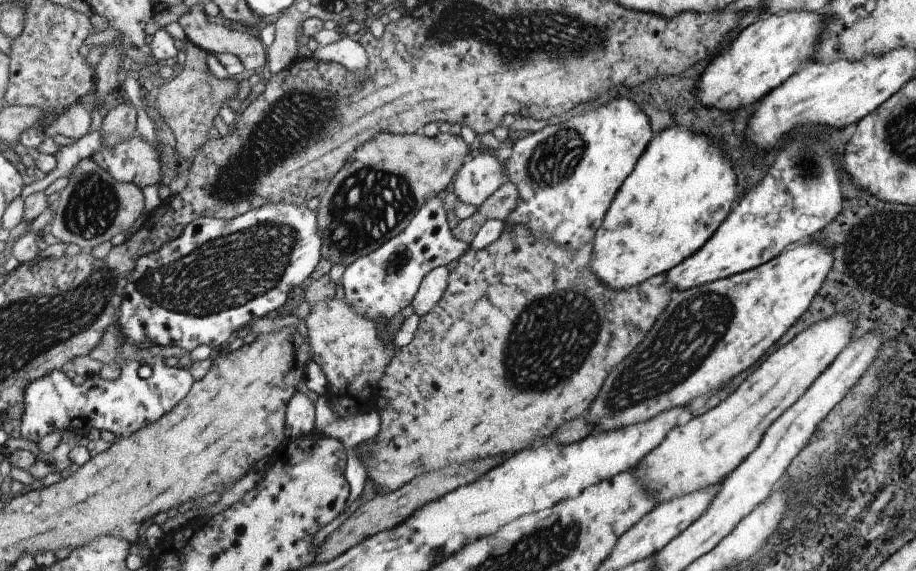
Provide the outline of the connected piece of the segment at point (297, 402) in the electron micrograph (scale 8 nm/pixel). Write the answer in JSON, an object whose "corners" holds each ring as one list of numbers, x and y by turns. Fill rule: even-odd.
{"corners":[[296,392,290,400,285,419,285,435,291,438,302,437,315,429,315,407,310,398]]}

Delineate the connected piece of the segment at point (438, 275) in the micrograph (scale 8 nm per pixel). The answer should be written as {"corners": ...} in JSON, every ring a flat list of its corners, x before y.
{"corners":[[440,266,426,274,424,280,418,288,411,305,414,307,415,314,422,317,434,310,438,300,444,296,446,286,448,286,449,271,445,266]]}

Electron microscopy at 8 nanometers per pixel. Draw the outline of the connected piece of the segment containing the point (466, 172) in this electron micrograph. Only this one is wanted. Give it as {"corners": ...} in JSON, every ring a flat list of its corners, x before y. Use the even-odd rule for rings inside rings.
{"corners":[[480,154,466,162,454,176,449,190,460,203,480,207,506,182,504,162,488,154]]}

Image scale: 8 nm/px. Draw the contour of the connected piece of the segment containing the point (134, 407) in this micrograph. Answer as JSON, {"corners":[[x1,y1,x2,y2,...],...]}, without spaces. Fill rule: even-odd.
{"corners":[[162,355,150,356,146,360,130,357,115,380,92,375,82,385,74,385,64,372,56,370,32,382,25,389,24,414,18,423,23,439,38,443,55,430,66,431,72,427,83,434,88,428,100,433,110,431,117,440,157,422,188,395,195,382,190,370,169,367,165,361],[143,364,152,368,153,374,147,380,138,376,138,368]]}

